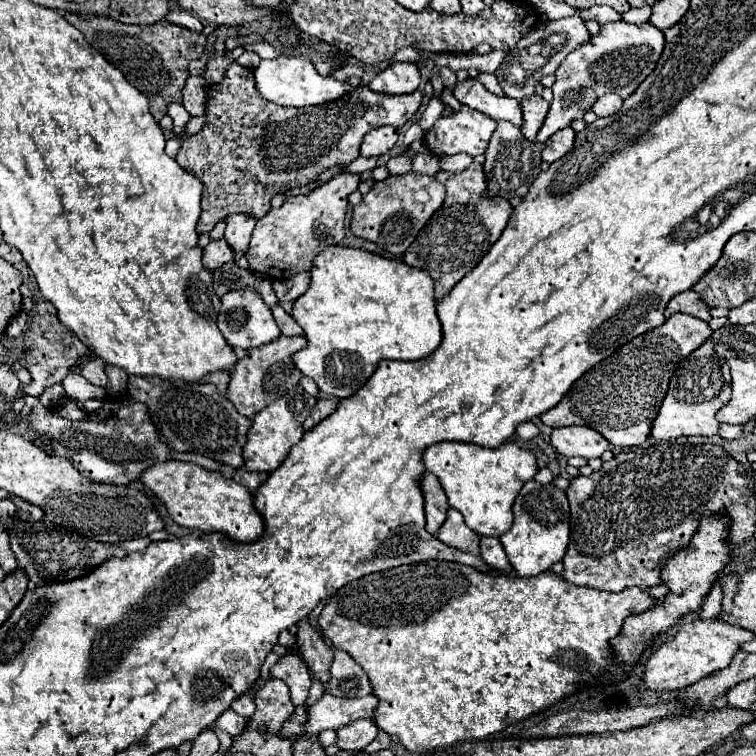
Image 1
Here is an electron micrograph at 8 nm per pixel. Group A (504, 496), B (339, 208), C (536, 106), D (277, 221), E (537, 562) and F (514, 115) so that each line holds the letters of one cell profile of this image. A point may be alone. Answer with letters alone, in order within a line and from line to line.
A
B D
C
E
F

